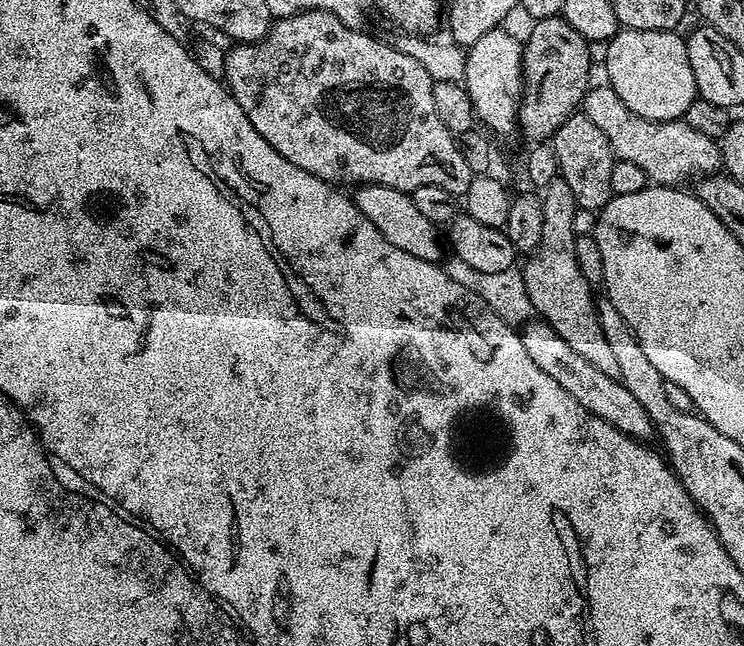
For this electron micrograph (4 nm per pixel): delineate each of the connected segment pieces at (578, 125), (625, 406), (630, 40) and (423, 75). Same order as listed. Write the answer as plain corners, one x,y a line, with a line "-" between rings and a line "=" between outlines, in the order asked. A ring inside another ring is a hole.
577,114
566,118
562,126
552,135
551,141
554,154
558,158
558,176
570,186
574,194
574,202
578,208
599,210
613,197
610,186
610,170
616,165
617,159
612,154
610,142
606,142
606,134
590,122
590,118
=
539,318
528,320
520,332
520,341
522,346
526,346
526,354
530,354
530,359
537,364
538,370
550,374
550,378
554,378
554,382
558,382
558,386
562,386
562,390
566,390
566,394
571,394
577,400
578,406
586,406
586,410
590,410
590,414
602,418
602,422
610,422
610,426
622,430
622,434
635,440
644,442
649,439
648,435
650,437
653,435
654,429
650,422
650,414
646,414
646,410
642,410
638,398
634,398
634,394
630,394
630,390
626,390
624,383
620,379
610,378
610,374
602,374
602,370
598,370
598,366
586,362
586,358
582,358
582,354
575,352
543,320
=
621,28
607,43
606,60
602,65
603,71
608,71
607,83
618,94
618,98
622,98
622,102
634,110
634,114
651,120
678,120
684,117
686,110
690,110
690,102
698,99
694,70
690,70
688,41
676,31
=
310,10
309,12
299,12
293,16
281,16
273,23
271,30
268,31
268,36
264,40
260,40
256,44
237,43
235,46
232,46
232,48
229,47
227,49
226,66
224,67
226,87
238,102
238,106
242,106
242,110
246,110
246,118
250,118
250,126
254,126
254,130
258,130
258,134
262,134
262,138
266,138
266,142
270,142
270,146
274,146
274,150
278,150
278,154
282,154
282,158
286,158
286,162
294,162
294,166
298,166
302,170
306,170
318,178
322,178
329,182
340,182
336,180
353,180
353,185
356,186
361,184
381,184
382,186
390,186
394,190
409,194
418,186
442,186
442,190
450,190
452,196
457,198
463,197
466,186
470,186
474,174
470,170
470,166
466,166
466,158
460,153
460,148
454,142
450,130
446,130
446,126
442,126
442,118
438,118
438,110
434,110
434,94
432,93
434,81
430,74
422,68
422,63
415,61
414,58
407,54
402,54
399,50
394,50
393,46
383,39
379,40
376,36
367,36
366,33
367,31
346,26
346,22
342,22
337,16
330,14
326,10

